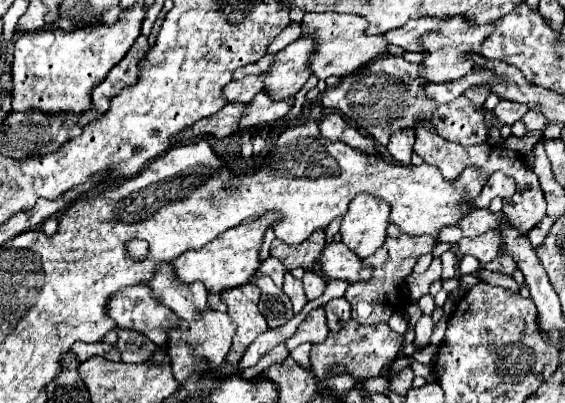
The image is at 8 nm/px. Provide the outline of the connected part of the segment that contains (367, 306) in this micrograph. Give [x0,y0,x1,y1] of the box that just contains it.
[344,224,436,324]

